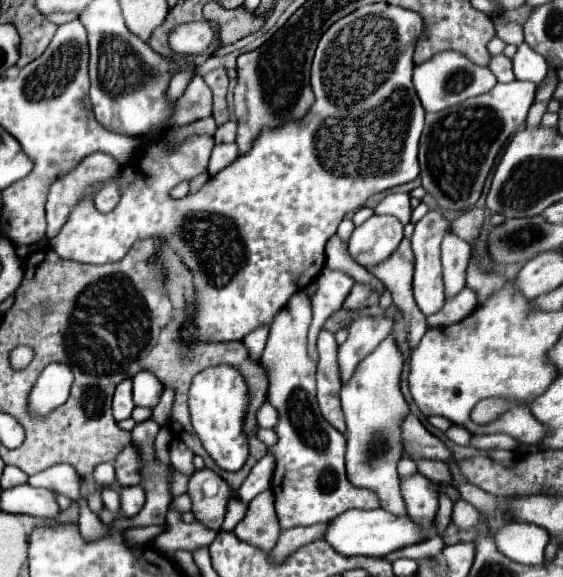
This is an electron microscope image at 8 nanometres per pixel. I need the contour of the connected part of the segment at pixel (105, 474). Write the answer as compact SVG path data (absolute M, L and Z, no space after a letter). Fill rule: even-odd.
M112 462L98 464L98 466L94 468L92 478L94 478L94 482L96 482L100 488L112 486L112 484L114 484L114 466L112 466Z

